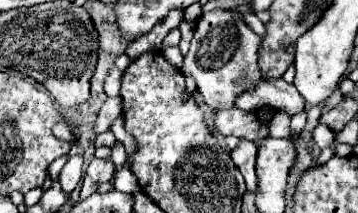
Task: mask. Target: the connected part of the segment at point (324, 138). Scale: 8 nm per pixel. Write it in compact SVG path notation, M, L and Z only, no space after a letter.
M318 124L314 129L314 142L320 148L328 148L336 142L336 132L332 132L328 126Z

